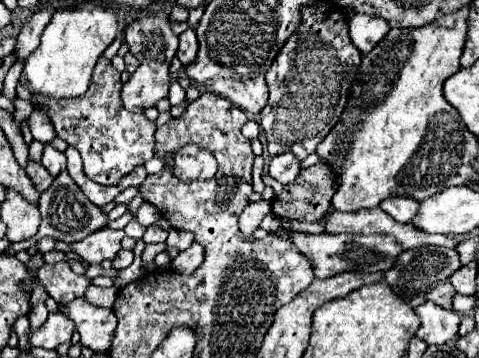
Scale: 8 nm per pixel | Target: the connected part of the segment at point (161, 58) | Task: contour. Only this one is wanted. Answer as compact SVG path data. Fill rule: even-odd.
M140 17L140 19L130 19L128 29L126 29L126 43L130 47L130 53L140 61L140 67L130 75L126 85L122 85L122 105L130 113L144 113L150 107L156 107L158 101L168 97L170 91L170 59L172 59L172 49L168 51L166 47L174 45L178 47L178 37L170 29L168 17Z

